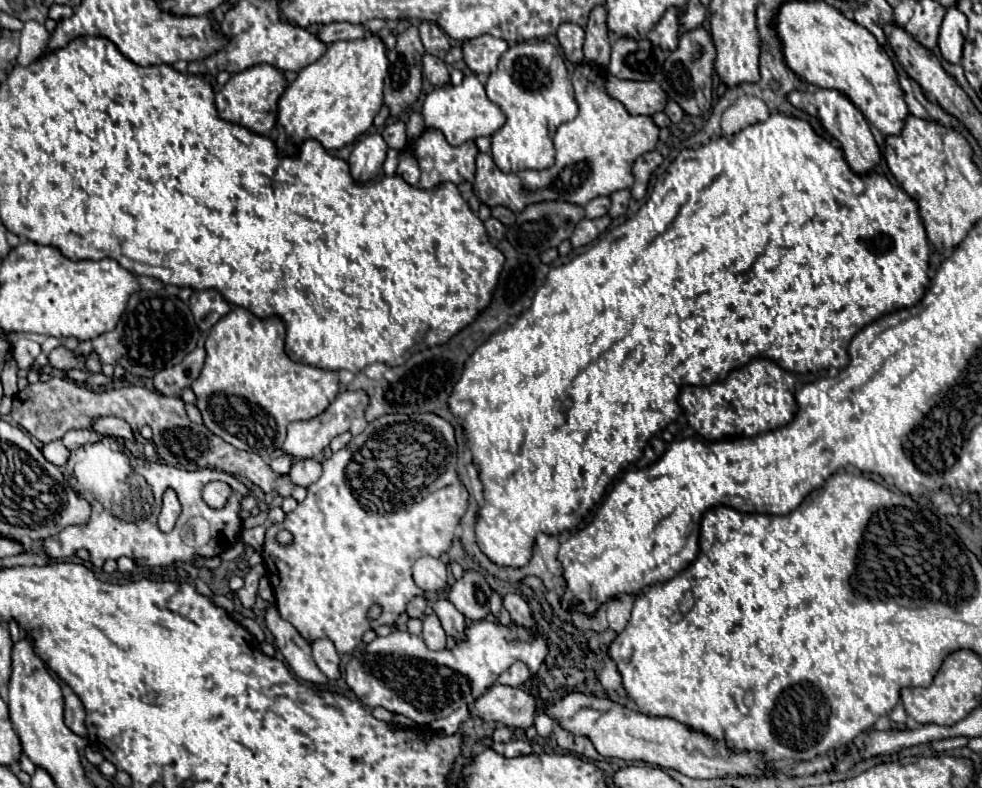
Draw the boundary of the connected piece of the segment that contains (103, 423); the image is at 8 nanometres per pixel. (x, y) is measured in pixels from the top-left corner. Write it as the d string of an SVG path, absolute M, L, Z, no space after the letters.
M101 417L101 419L95 419L95 431L101 433L101 435L109 435L109 437L115 437L115 439L127 439L127 441L137 441L135 437L135 431L123 421L123 419L117 419L117 417Z

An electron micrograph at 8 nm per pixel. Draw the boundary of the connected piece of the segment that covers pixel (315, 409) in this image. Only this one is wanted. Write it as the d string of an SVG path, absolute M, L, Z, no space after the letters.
M233 307L229 315L221 317L209 331L205 341L205 367L193 383L193 393L197 397L195 405L201 411L203 425L209 427L217 437L225 439L237 449L261 455L267 459L285 441L285 431L291 421L313 419L323 413L339 391L339 377L335 371L325 371L319 367L309 367L295 363L285 353L285 323L279 317L255 317L247 309Z

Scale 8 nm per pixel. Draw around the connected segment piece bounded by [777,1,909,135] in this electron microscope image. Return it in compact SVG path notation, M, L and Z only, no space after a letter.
M789 1L781 7L777 15L777 33L783 41L787 65L801 79L821 89L835 89L843 93L881 135L897 135L897 131L901 131L905 119L909 117L909 107L903 99L903 89L899 85L897 71L893 67L891 57L865 27L847 19L825 1Z

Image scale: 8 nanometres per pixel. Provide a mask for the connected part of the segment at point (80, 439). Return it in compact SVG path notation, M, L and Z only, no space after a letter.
M67 431L63 437L61 437L61 443L73 451L85 443L93 443L97 441L97 433L95 431Z

